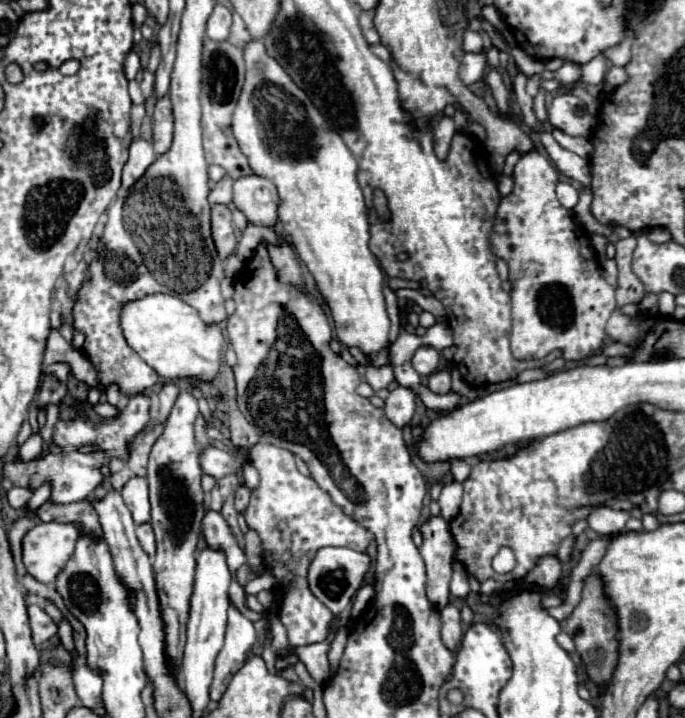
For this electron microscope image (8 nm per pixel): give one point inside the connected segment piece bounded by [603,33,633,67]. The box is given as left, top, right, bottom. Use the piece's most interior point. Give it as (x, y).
(619, 55)

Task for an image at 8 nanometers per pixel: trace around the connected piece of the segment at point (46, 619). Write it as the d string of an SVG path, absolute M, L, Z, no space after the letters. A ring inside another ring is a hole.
M29 605L29 625L33 631L33 641L37 645L41 645L41 643L45 643L57 635L55 621L39 605Z

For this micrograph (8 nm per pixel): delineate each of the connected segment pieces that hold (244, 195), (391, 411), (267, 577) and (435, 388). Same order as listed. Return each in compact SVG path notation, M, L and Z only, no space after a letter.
M257 175L239 177L233 185L233 203L249 223L275 227L279 195L271 181Z
M397 387L395 391L389 393L389 397L385 399L385 417L397 425L397 427L403 427L403 425L409 425L411 423L411 417L415 413L415 395L411 389L405 389L405 387Z
M265 573L265 575L253 577L253 579L245 585L245 591L247 591L247 595L257 595L259 591L271 589L273 585L275 585L275 577L273 577L271 573Z
M449 367L431 373L429 379L427 379L427 387L429 387L433 393L439 393L439 395L449 393L449 391L451 391L451 371L449 371Z

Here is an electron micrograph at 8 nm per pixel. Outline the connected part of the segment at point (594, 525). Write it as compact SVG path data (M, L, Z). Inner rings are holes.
M595 507L595 511L587 515L587 525L599 535L611 535L625 529L627 519L629 519L627 511L617 511L611 507Z

